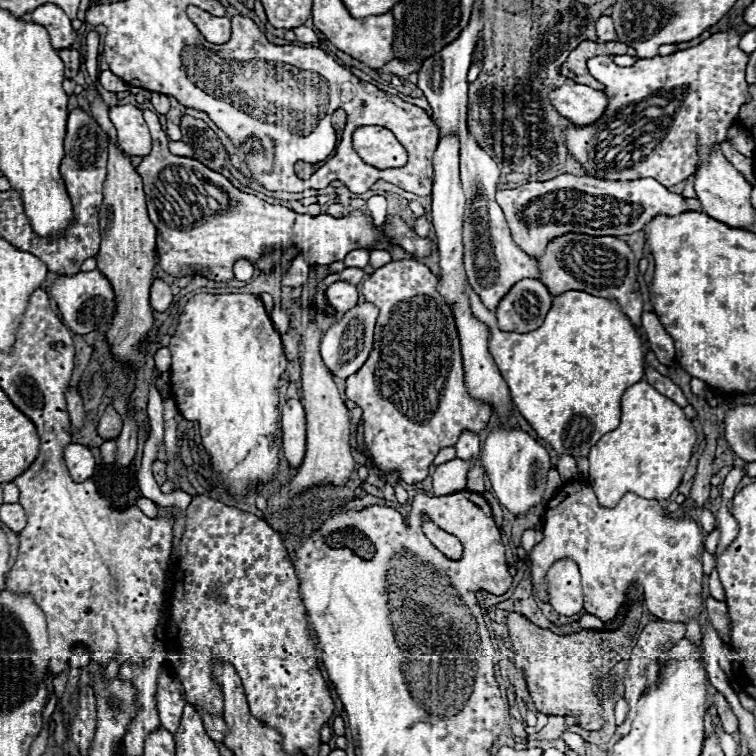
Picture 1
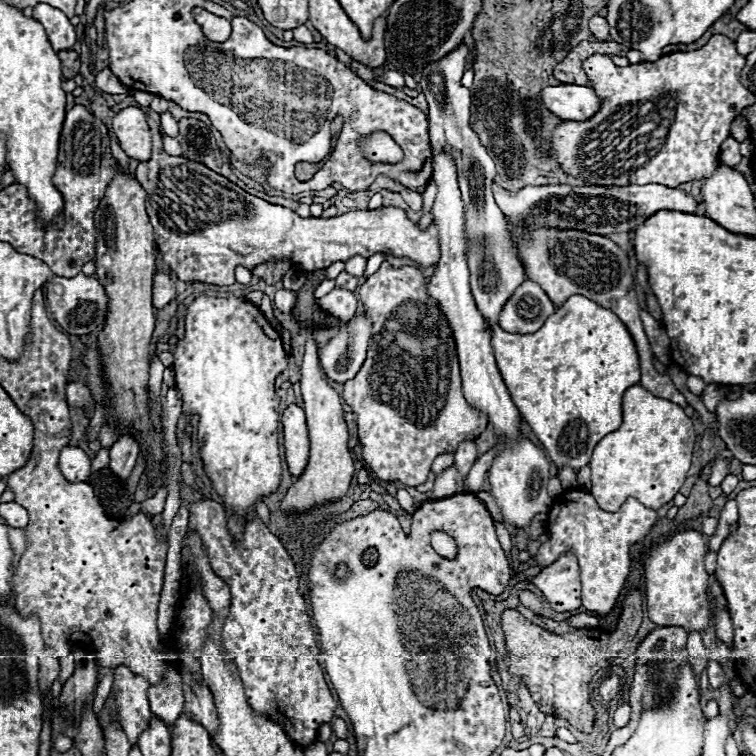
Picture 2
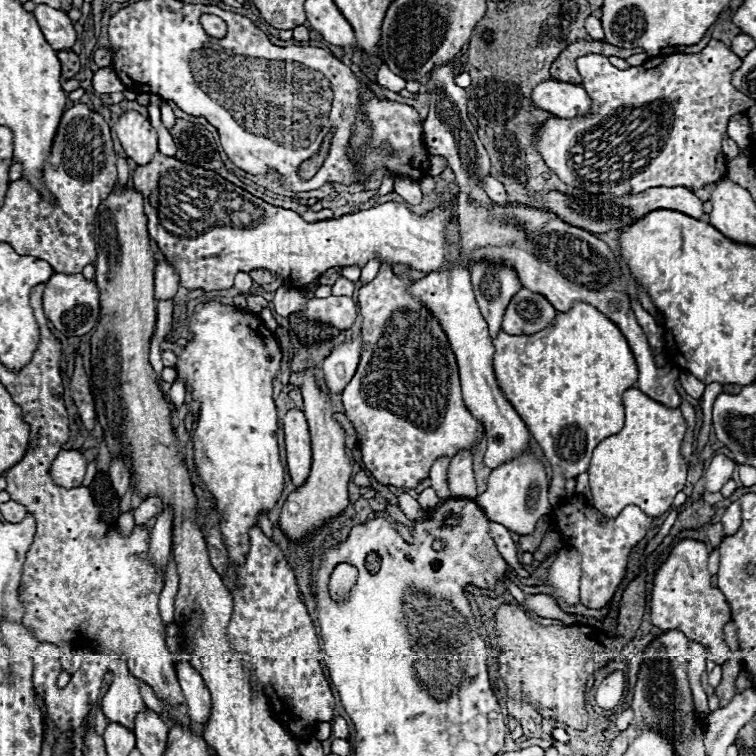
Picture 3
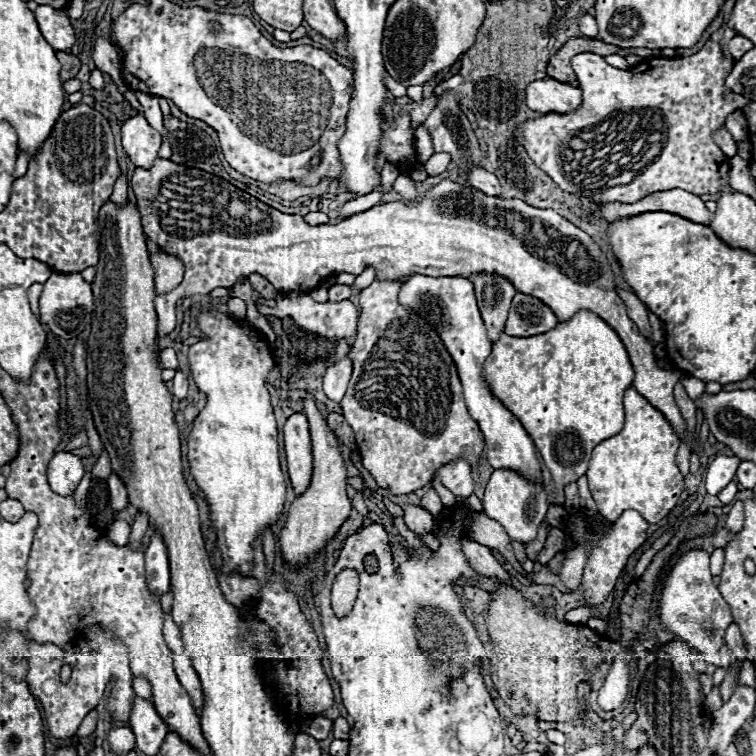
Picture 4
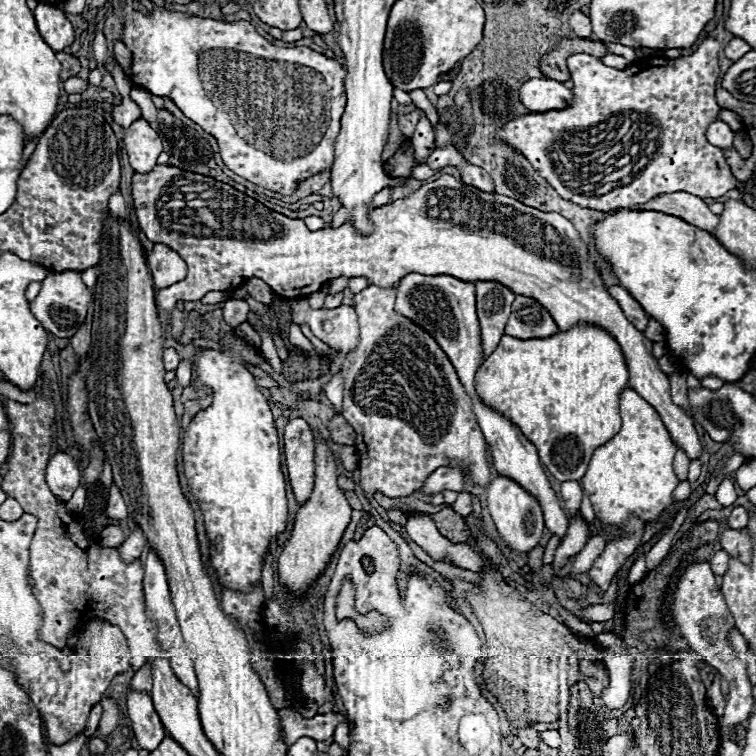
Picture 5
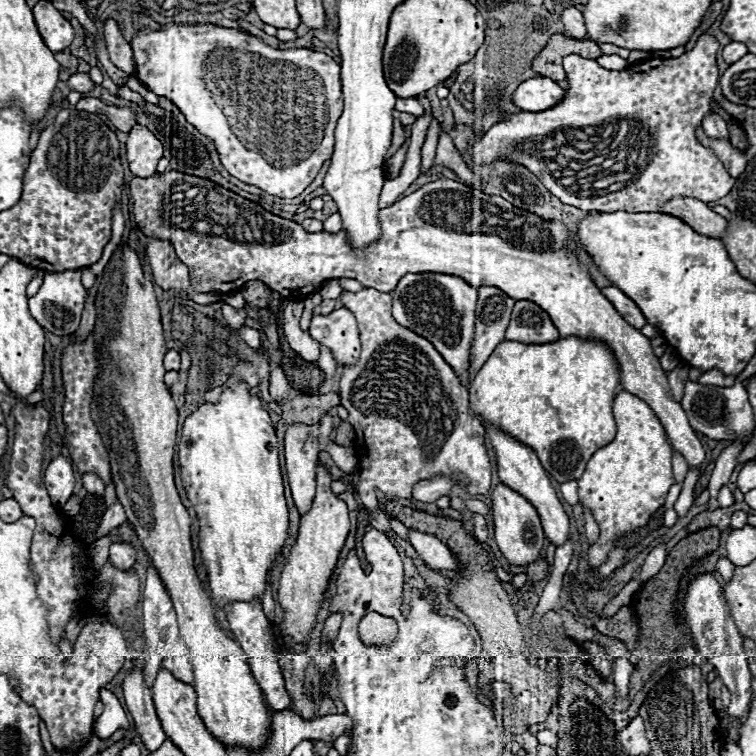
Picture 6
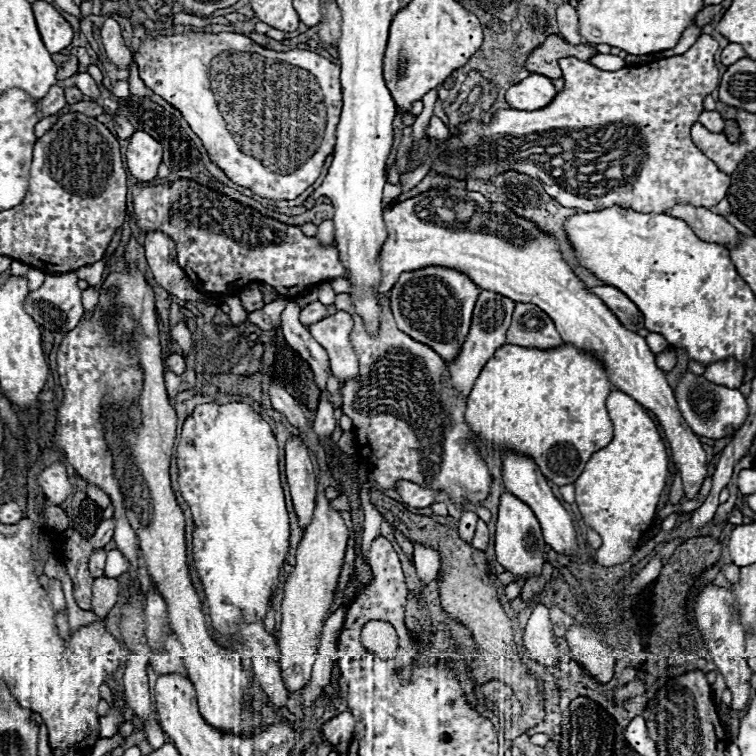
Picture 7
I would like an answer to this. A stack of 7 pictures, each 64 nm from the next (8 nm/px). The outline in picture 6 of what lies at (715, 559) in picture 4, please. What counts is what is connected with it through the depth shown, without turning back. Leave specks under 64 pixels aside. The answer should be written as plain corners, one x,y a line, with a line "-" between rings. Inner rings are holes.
720,558
718,562
716,562
716,570
718,570
718,574
724,578
724,580
730,580
732,576
734,576
734,564
728,560
728,558

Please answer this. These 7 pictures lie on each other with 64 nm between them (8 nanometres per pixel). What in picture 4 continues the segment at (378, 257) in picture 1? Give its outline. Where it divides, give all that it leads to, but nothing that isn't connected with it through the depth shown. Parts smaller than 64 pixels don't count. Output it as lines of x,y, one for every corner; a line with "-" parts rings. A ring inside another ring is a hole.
368,268
368,270
364,270
356,280
354,280
354,284
352,284
352,288
354,290
364,290
366,286
370,286
372,282
374,282
374,270
372,268

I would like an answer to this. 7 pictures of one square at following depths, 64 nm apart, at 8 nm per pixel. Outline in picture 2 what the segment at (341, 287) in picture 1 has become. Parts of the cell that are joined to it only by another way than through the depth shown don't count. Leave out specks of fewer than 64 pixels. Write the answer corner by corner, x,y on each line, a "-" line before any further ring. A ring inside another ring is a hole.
334,288
330,294
326,294
324,298
318,298
316,300
316,306
324,312
324,314
330,314
334,318
338,318
342,324
350,322
350,318
356,314
356,308
358,308
358,302
356,302
356,296
348,290
340,290
340,288

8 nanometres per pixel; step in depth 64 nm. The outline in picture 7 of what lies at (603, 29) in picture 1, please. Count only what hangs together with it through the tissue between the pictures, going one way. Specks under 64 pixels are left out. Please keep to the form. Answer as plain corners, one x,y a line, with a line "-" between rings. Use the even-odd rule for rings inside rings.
560,4
556,8
556,22
560,28
560,38
564,38
568,44
582,44
580,34
578,34
578,16
576,10
570,4

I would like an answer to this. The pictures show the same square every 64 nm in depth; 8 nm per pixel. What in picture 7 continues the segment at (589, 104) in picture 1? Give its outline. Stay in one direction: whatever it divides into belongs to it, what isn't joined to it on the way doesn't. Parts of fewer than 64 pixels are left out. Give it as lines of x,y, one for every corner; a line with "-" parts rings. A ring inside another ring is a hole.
530,74
528,78
520,80
518,84
506,90
506,102
514,110
544,108
544,104
548,104
552,96
556,96
556,90
550,84
550,78
542,74

